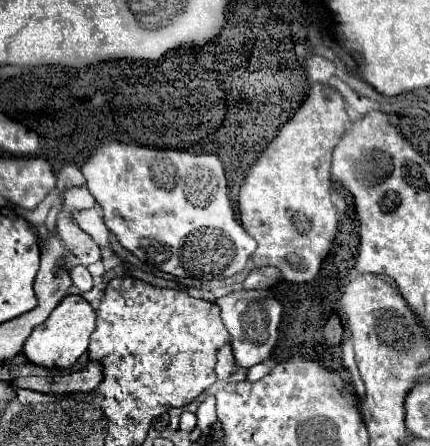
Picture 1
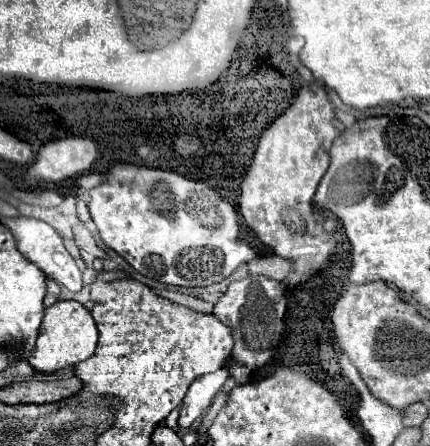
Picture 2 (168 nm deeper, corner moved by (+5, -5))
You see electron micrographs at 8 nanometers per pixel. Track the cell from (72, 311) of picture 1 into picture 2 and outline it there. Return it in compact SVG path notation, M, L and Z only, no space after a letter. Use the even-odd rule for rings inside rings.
M60 300L54 306L44 310L38 338L28 356L28 362L36 372L52 374L66 366L76 366L78 362L90 358L94 354L96 342L98 342L98 330L96 330L96 324L94 324L90 312L80 302L74 302L74 300L62 302Z

